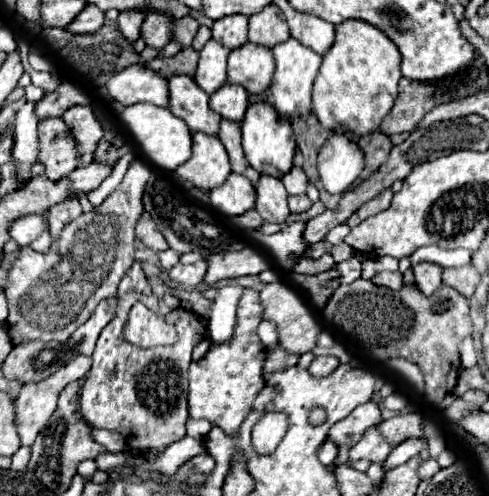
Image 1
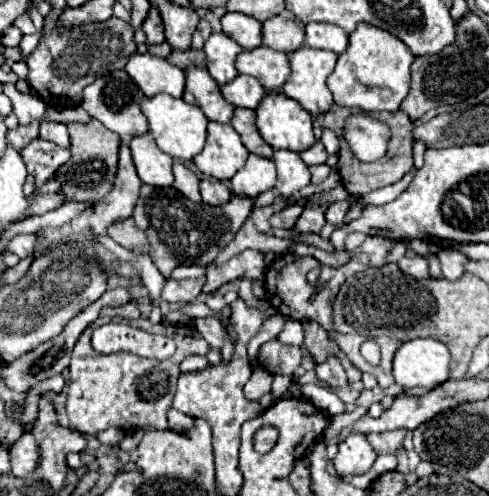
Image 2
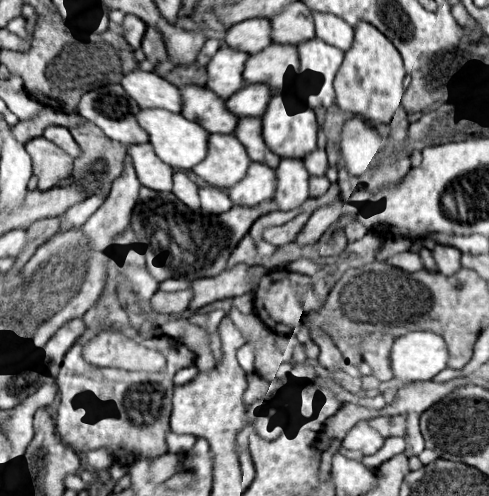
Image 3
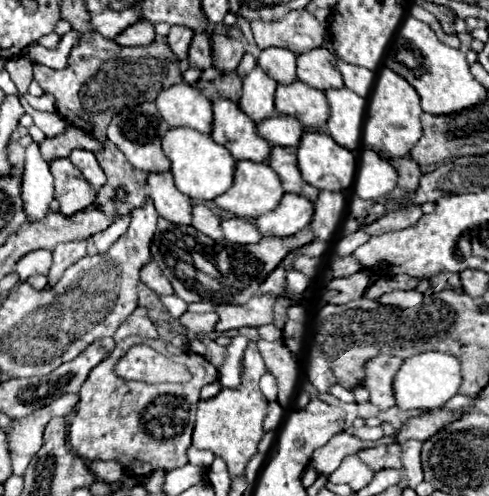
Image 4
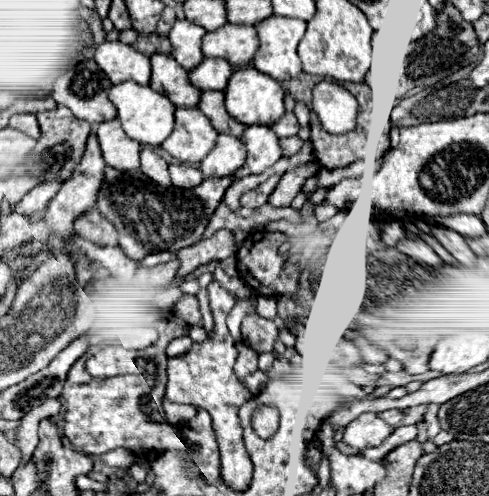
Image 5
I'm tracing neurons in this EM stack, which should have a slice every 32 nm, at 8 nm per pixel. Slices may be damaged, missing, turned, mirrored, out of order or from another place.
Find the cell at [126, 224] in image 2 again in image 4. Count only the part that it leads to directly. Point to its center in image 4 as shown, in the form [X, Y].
[152, 276]

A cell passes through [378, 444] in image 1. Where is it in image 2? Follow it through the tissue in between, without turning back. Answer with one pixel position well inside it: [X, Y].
[355, 456]

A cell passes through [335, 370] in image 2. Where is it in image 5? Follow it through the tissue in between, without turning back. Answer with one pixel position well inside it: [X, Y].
[341, 355]

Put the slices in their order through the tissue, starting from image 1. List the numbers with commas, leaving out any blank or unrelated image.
1, 4, 3, 5, 2

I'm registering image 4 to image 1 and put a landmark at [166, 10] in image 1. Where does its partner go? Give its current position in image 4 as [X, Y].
[214, 29]

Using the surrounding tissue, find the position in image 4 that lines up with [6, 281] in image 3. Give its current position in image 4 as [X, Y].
[39, 298]

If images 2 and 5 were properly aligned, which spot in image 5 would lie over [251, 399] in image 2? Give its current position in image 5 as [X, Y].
[242, 381]

